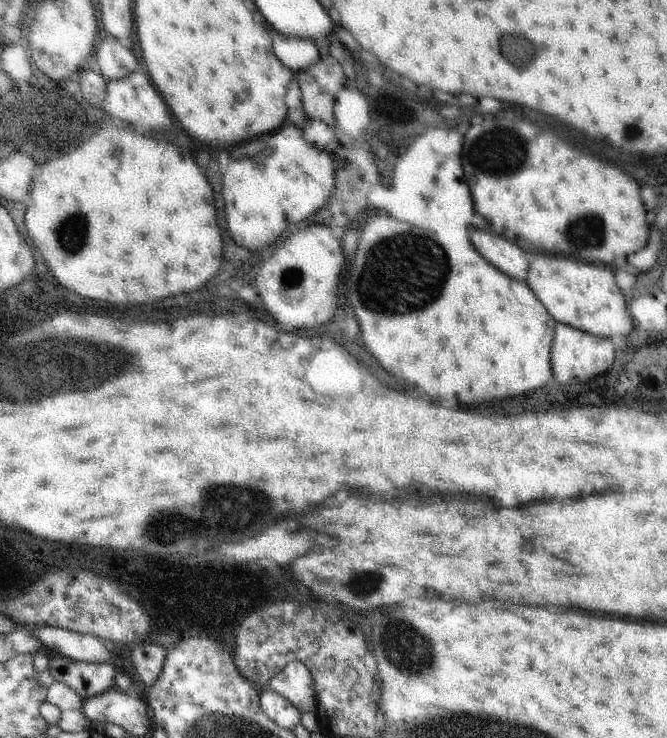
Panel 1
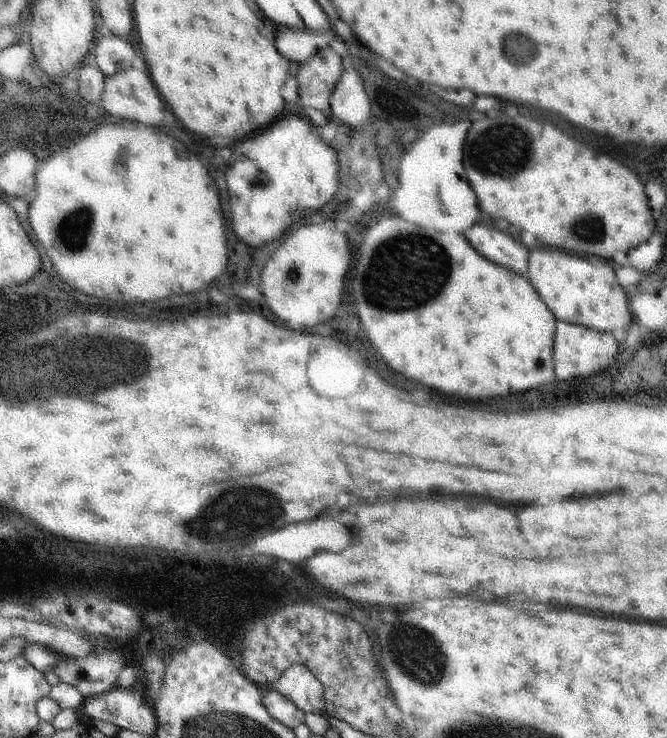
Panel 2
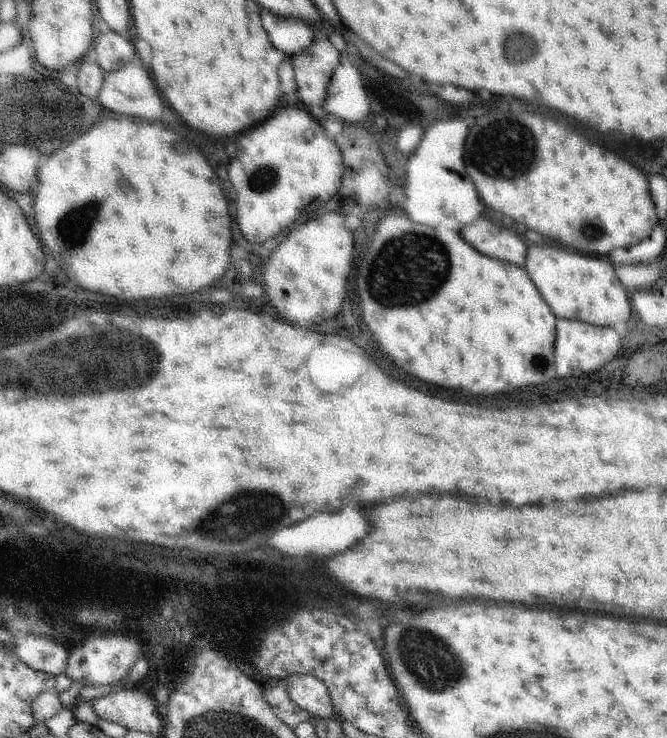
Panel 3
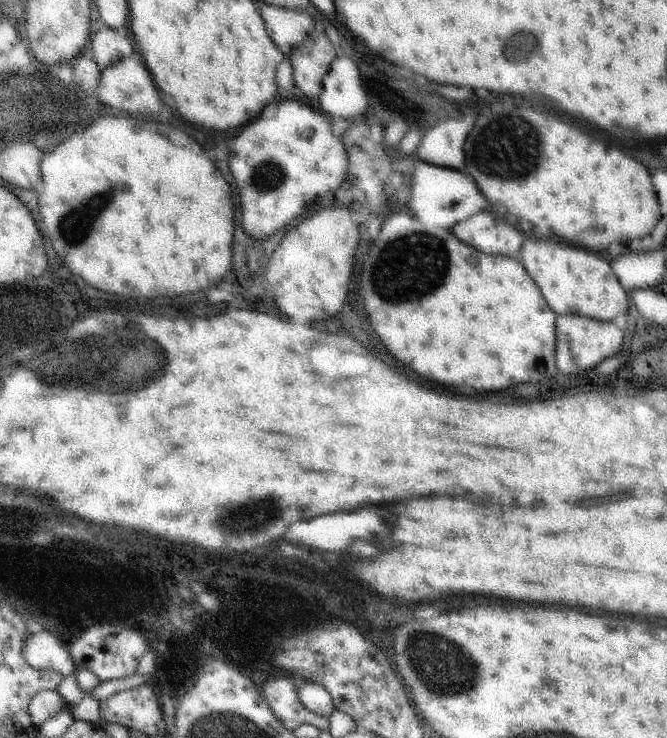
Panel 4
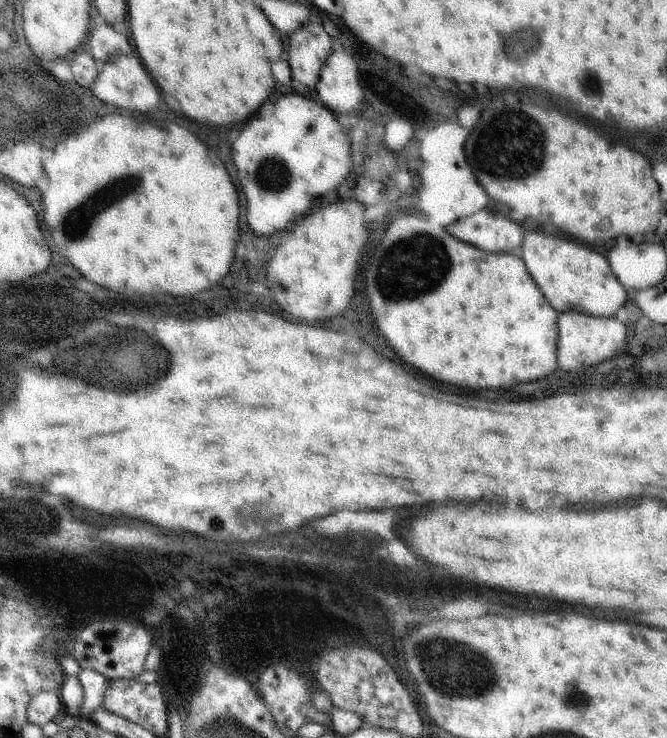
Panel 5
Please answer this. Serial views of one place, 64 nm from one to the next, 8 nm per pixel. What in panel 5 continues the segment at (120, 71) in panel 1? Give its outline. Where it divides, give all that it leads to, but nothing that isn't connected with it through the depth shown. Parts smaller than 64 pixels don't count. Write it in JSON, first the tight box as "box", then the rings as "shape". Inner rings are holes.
{"box":[85,22,131,66],"shape":[[[99,22],[99,26],[93,28],[93,32],[89,34],[89,42],[85,46],[99,66],[117,60],[119,56],[131,54],[131,46],[127,38],[119,34],[119,28],[113,28],[105,22]]]}

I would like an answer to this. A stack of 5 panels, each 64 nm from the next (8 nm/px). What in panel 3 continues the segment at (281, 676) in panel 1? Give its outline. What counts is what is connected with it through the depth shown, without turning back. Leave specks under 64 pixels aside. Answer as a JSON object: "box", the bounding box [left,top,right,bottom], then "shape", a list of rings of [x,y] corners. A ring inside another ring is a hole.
{"box":[285,672,333,720],"shape":[[[293,672],[293,674],[285,676],[285,684],[287,684],[289,698],[299,708],[309,712],[311,718],[329,720],[333,716],[331,698],[329,698],[329,694],[325,690],[325,684],[321,680],[317,680],[311,674]]]}

